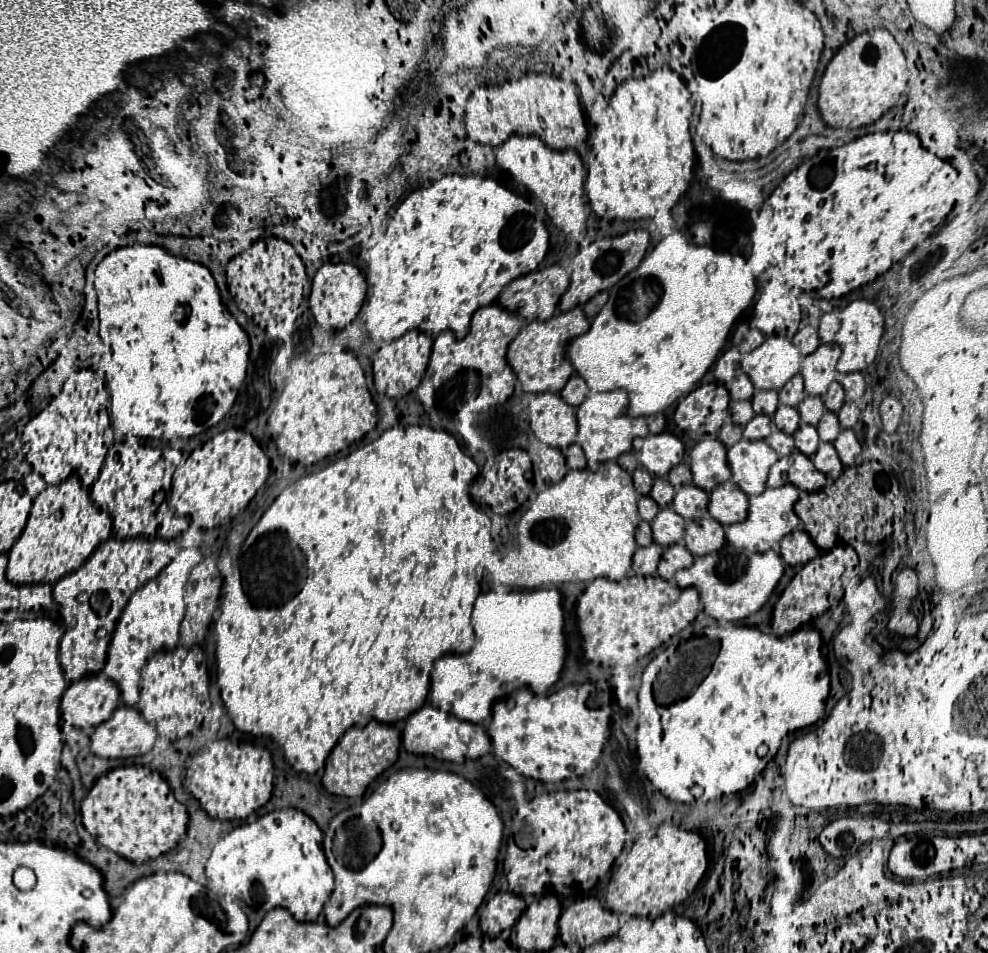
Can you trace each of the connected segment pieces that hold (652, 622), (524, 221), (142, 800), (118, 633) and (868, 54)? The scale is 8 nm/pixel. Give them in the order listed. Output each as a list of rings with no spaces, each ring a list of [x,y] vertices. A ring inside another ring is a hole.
[[[630,576],[620,582],[598,578],[578,598],[578,628],[584,640],[584,660],[604,666],[632,664],[684,628],[676,602],[680,590],[658,576]]]
[[[460,174],[444,176],[438,182],[434,182],[432,186],[412,192],[398,206],[398,210],[394,212],[394,216],[392,216],[392,220],[388,224],[386,236],[370,252],[368,266],[366,266],[368,294],[366,294],[366,306],[364,306],[364,316],[362,316],[364,324],[366,324],[368,332],[374,338],[380,338],[380,340],[396,340],[402,334],[406,334],[408,330],[420,330],[420,332],[426,332],[430,336],[436,336],[436,334],[440,334],[444,330],[452,330],[456,334],[456,338],[464,338],[468,334],[470,318],[476,312],[476,308],[492,304],[506,284],[510,284],[514,278],[518,278],[522,274],[528,274],[528,272],[536,270],[536,266],[542,262],[546,252],[548,252],[548,230],[546,230],[544,214],[540,216],[540,210],[534,204],[530,204],[528,200],[512,194],[508,188],[504,188],[494,178],[488,178],[488,176],[460,176]]]
[[[126,766],[114,768],[94,782],[82,802],[82,824],[98,844],[130,858],[130,862],[142,864],[178,844],[186,832],[188,812],[158,772],[148,766]]]
[[[182,550],[156,578],[140,586],[130,602],[126,604],[118,626],[112,634],[110,648],[108,648],[108,658],[104,664],[106,676],[118,684],[122,702],[124,704],[136,704],[138,702],[138,692],[140,692],[140,672],[146,664],[146,660],[162,648],[176,648],[178,644],[178,630],[180,622],[185,616],[184,594],[186,584],[192,566],[198,562],[198,554]]]
[[[886,28],[858,34],[834,54],[822,76],[818,88],[820,116],[832,128],[872,124],[898,102],[906,82],[906,58],[892,34]]]

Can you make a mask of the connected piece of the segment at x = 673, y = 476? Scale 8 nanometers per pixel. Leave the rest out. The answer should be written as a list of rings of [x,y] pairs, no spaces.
[[[686,462],[674,466],[674,470],[670,470],[670,474],[666,476],[666,480],[678,488],[678,486],[684,486],[684,484],[690,484],[692,482],[692,474],[690,474],[690,466]]]

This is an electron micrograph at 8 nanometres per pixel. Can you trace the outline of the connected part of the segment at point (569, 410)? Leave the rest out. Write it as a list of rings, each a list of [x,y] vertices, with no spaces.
[[[542,392],[532,398],[528,408],[530,430],[534,436],[554,448],[564,450],[576,436],[576,410],[558,394]]]

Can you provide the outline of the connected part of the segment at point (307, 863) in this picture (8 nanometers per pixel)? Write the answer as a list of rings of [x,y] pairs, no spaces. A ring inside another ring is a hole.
[[[294,808],[274,810],[226,834],[212,848],[206,862],[206,876],[218,892],[244,900],[260,914],[280,906],[298,922],[314,922],[334,886],[334,874],[322,850],[318,824]]]

